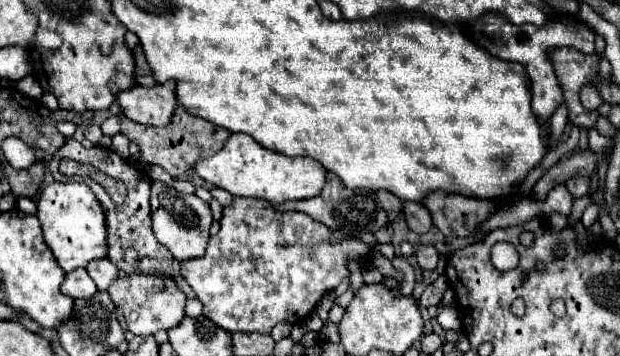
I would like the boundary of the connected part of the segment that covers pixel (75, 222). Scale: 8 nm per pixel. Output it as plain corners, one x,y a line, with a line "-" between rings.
52,183
42,189
40,201
38,201
38,213
36,217
42,223
44,241
52,249
58,265
64,271
74,271
78,267
86,267
90,261
104,259
108,255
108,227
106,227
106,215
102,205
98,203
96,195
86,183

